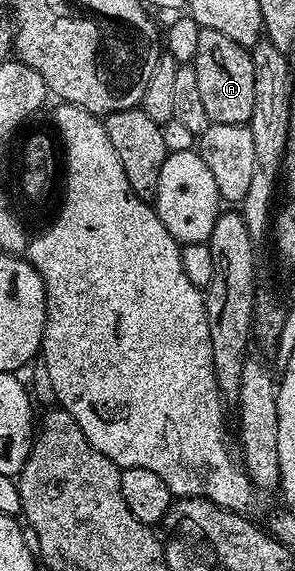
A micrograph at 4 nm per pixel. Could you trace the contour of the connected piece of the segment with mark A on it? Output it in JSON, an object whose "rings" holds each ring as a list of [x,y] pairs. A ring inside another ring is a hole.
{"rings":[[[203,27],[191,65],[195,69],[195,77],[199,77],[199,94],[207,108],[210,123],[248,124],[255,105],[255,69],[253,56],[247,48],[216,29]]]}

